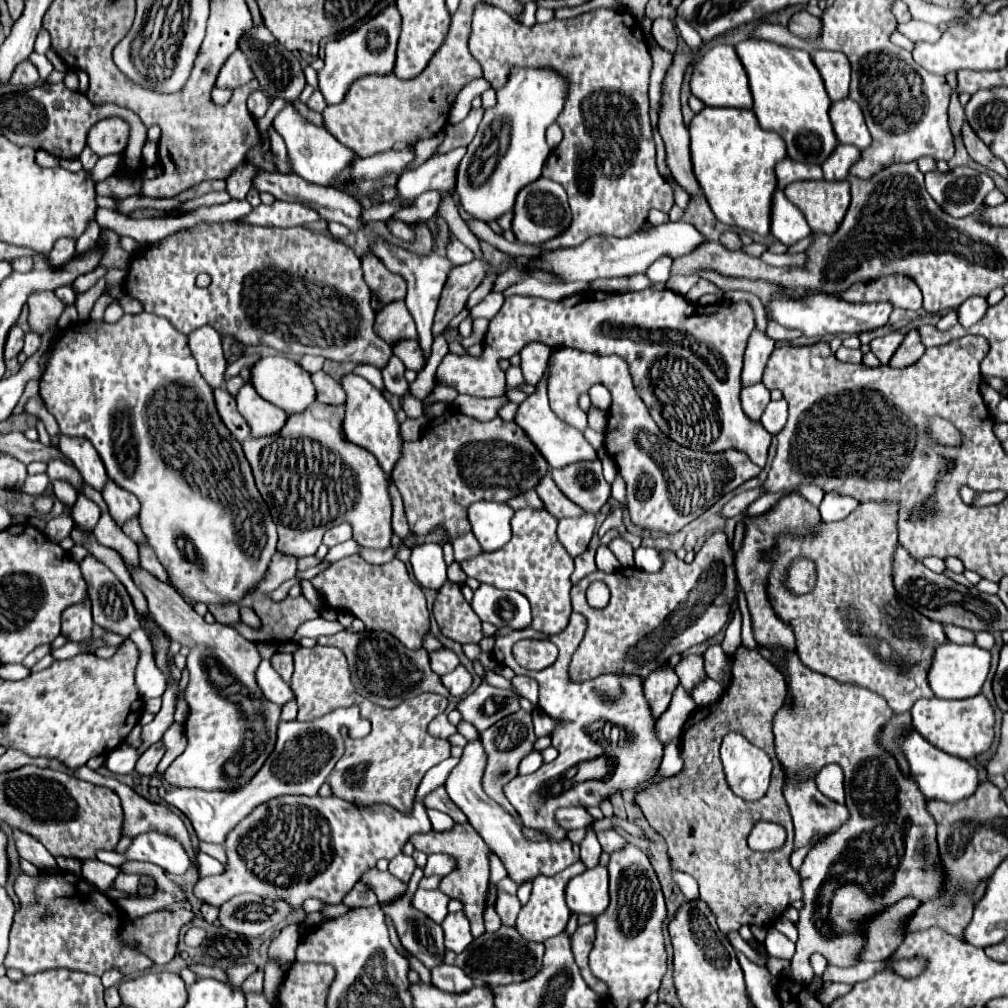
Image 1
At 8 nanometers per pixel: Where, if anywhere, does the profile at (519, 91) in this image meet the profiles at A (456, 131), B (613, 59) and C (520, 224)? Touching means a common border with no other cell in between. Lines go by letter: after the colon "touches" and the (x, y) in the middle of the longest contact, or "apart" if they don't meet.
A: touches (477, 127)
B: touches (542, 68)
C: touches (521, 189)

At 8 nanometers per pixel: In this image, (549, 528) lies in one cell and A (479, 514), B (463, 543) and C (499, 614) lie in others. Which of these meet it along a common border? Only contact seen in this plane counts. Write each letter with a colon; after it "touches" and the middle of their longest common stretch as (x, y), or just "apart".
A: touches (509, 539)
B: touches (472, 557)
C: touches (519, 592)

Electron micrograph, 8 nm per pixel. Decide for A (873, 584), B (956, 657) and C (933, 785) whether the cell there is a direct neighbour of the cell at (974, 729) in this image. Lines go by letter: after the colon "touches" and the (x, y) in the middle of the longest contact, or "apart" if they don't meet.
A: touches (918, 700)
B: touches (957, 699)
C: touches (940, 748)

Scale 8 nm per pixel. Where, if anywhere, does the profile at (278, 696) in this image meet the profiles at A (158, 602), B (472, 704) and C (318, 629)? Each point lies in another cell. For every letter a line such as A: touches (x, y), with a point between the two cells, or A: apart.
A: touches (261, 689)
B: apart
C: apart

